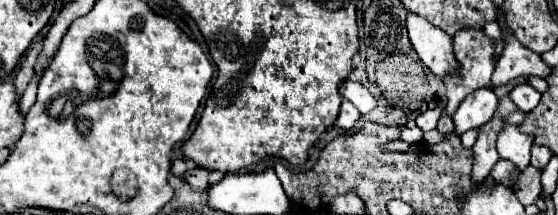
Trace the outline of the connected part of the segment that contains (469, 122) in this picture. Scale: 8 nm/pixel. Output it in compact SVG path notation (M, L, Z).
M483 87L467 95L459 105L459 109L451 115L455 123L455 133L463 135L469 129L479 129L493 117L497 105L499 105L499 99L491 87Z

